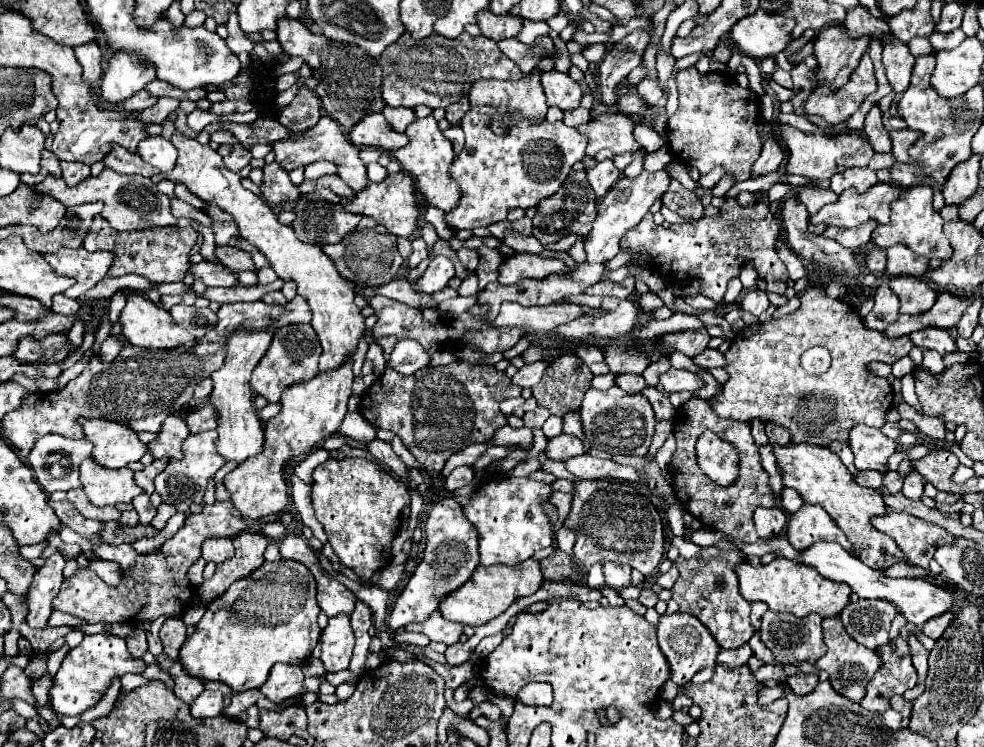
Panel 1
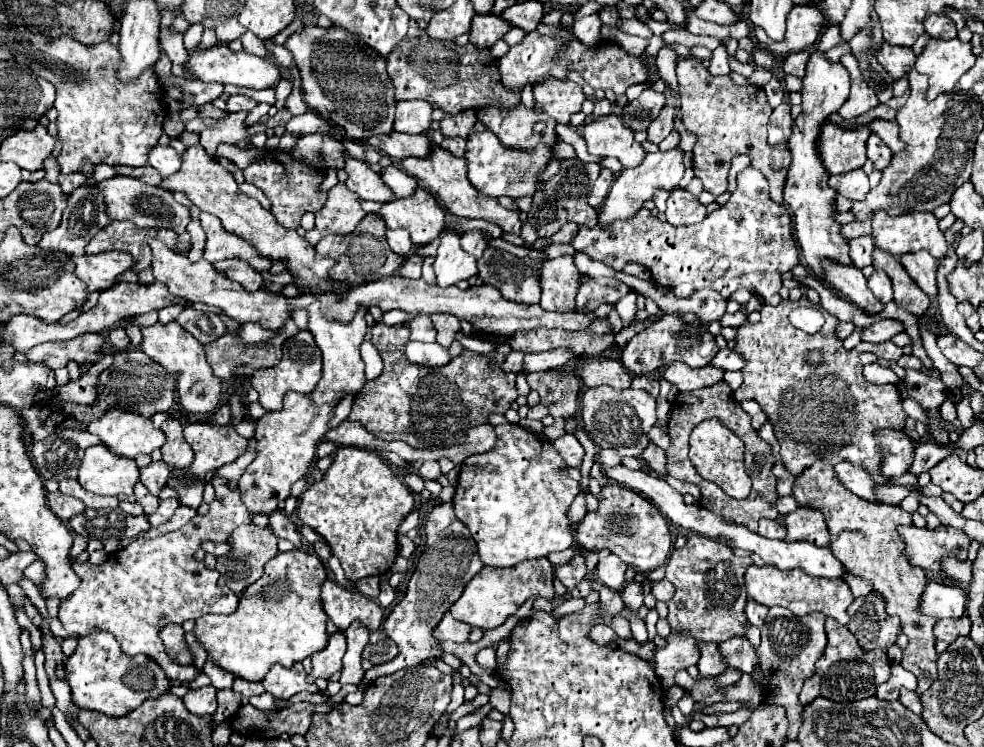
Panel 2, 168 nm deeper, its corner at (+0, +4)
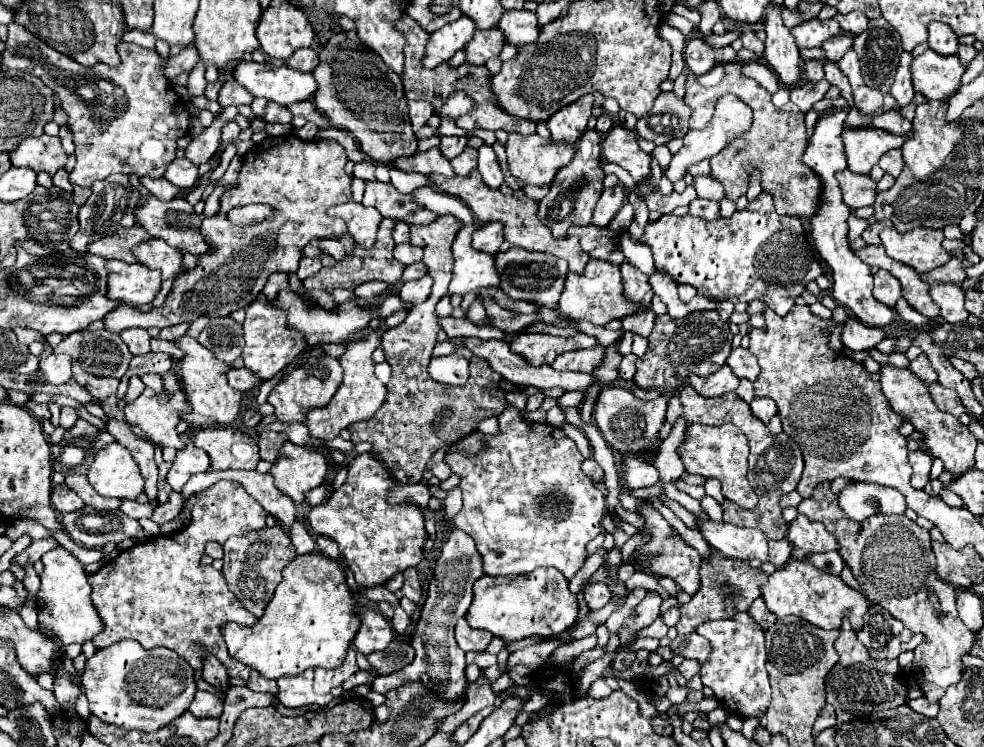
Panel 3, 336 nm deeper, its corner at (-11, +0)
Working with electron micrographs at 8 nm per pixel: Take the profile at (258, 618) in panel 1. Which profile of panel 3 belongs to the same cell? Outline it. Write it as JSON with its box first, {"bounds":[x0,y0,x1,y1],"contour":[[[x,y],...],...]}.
{"bounds":[222,556,358,680],"contour":[[[296,556],[282,574],[274,598],[268,602],[262,618],[254,626],[238,626],[228,622],[222,626],[222,638],[228,652],[248,668],[258,670],[264,678],[278,680],[298,676],[308,668],[336,668],[344,662],[348,644],[358,630],[354,618],[356,602],[346,584],[340,562],[320,556]]]}

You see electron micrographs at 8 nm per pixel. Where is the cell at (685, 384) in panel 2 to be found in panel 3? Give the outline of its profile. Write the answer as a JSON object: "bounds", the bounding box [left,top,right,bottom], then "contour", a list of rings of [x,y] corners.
{"bounds":[688,366,740,396],"contour":[[[722,366],[716,374],[712,374],[708,378],[700,378],[696,374],[690,374],[688,384],[696,392],[700,392],[702,396],[722,396],[726,392],[736,390],[740,384],[740,378],[728,366]]]}

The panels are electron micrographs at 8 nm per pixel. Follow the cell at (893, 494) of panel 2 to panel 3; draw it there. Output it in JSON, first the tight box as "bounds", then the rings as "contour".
{"bounds":[838,482,906,520],"contour":[[[856,482],[852,486],[846,486],[838,494],[842,510],[852,520],[864,520],[876,512],[882,514],[904,514],[906,512],[906,500],[896,488],[886,488],[878,484],[868,482]]]}

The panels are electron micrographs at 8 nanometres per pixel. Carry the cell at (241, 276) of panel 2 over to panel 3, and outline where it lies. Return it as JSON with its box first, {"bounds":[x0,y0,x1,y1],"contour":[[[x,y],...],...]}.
{"bounds":[262,274,288,300],"contour":[[[272,274],[272,276],[268,278],[262,294],[264,294],[268,300],[272,300],[272,298],[276,298],[276,294],[278,294],[280,290],[284,290],[284,288],[288,288],[288,274]]]}

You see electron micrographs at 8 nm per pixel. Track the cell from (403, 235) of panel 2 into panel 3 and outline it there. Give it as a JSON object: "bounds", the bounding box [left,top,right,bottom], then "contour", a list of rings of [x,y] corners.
{"bounds":[394,244,422,266],"contour":[[[398,244],[398,246],[394,246],[394,258],[408,266],[408,264],[414,264],[422,258],[422,250],[412,244]]]}

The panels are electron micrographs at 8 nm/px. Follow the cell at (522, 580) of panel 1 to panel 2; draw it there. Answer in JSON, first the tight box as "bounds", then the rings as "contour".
{"bounds":[451,558,555,630],"contour":[[[547,558],[527,560],[513,568],[489,568],[485,566],[477,576],[471,578],[471,582],[465,586],[463,596],[451,606],[453,618],[477,626],[481,630],[491,630],[501,626],[509,616],[517,612],[519,606],[523,606],[529,598],[555,598],[553,590],[553,566]]]}

